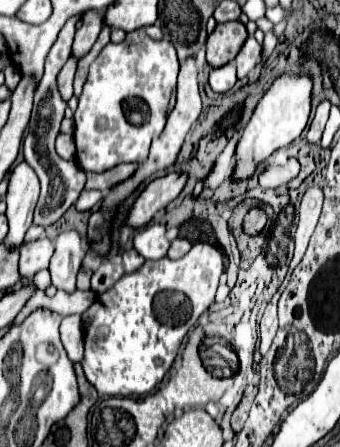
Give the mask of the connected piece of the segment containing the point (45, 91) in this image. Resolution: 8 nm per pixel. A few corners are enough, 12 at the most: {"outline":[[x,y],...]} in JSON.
{"outline":[[73,17],[51,47],[23,139],[41,183],[35,225],[77,201],[85,173],[55,153],[67,103],[57,75],[71,55]]}

